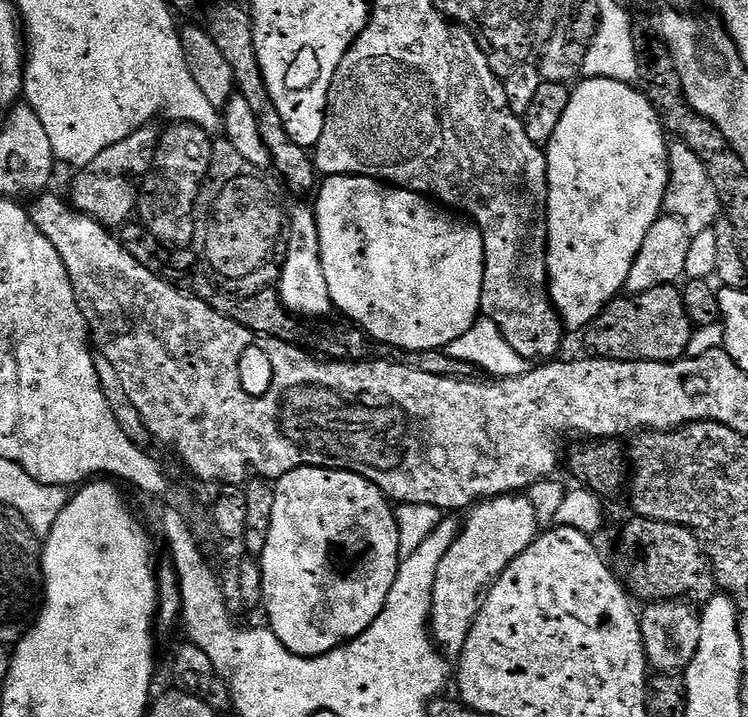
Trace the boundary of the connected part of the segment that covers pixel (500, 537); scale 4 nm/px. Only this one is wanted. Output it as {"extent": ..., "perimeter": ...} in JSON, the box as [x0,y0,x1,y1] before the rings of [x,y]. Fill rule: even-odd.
{"extent":[430,494,542,658],"perimeter":[[[524,494],[494,496],[475,505],[467,516],[468,521],[463,521],[460,535],[454,546],[446,550],[446,558],[442,558],[434,578],[430,631],[441,653],[448,658],[460,657],[490,590],[506,566],[535,542],[542,528],[531,499]]]}

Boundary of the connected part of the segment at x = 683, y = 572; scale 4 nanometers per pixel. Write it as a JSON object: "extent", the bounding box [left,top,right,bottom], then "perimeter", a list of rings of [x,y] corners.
{"extent":[614,518,718,606],"perimeter":[[[632,518],[620,536],[620,549],[616,552],[614,568],[625,589],[637,601],[640,599],[644,600],[643,602],[680,602],[687,598],[703,606],[718,592],[716,577],[712,574],[712,566],[704,545],[700,543],[700,537],[691,532],[689,528],[683,528],[670,522]]]}

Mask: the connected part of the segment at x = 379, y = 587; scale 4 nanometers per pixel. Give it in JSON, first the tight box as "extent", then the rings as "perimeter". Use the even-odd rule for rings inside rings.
{"extent":[262,468,400,656],"perimeter":[[[299,468],[281,476],[274,487],[284,508],[288,508],[288,504],[292,504],[292,508],[316,508],[316,516],[308,516],[308,512],[304,512],[304,516],[300,516],[300,520],[292,520],[292,524],[296,524],[296,528],[304,528],[304,536],[308,536],[312,544],[328,548],[324,568],[328,568],[328,572],[336,572],[336,576],[308,580],[308,588],[312,588],[312,592],[272,592],[272,588],[268,588],[262,601],[262,608],[268,611],[266,624],[286,650],[299,656],[321,656],[362,635],[374,618],[382,614],[390,586],[394,586],[394,578],[400,569],[396,513],[378,486],[353,472],[337,472],[334,468]],[[320,524],[324,524],[324,540],[320,540]]]}

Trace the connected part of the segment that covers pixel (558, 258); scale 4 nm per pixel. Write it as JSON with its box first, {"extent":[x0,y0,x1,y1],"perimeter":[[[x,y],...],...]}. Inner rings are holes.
{"extent":[546,77,670,330],"perimeter":[[[594,77],[592,79],[584,78],[579,81],[571,89],[572,97],[566,106],[566,114],[562,114],[562,122],[558,122],[558,130],[554,130],[554,134],[550,138],[550,142],[546,145],[546,155],[548,157],[548,292],[552,296],[552,307],[556,309],[557,314],[560,315],[563,327],[571,330],[571,328],[580,328],[580,330],[587,329],[588,325],[604,311],[607,304],[612,303],[625,291],[624,283],[630,274],[630,266],[634,266],[634,258],[638,254],[638,250],[642,250],[642,242],[646,238],[646,234],[650,230],[650,226],[654,226],[654,222],[660,219],[662,209],[664,206],[664,195],[666,194],[666,186],[668,185],[668,149],[670,147],[669,141],[664,141],[666,137],[666,129],[662,123],[662,117],[656,111],[654,105],[644,95],[639,87],[633,86],[631,83],[624,83],[622,81],[608,80],[606,77]]]}

